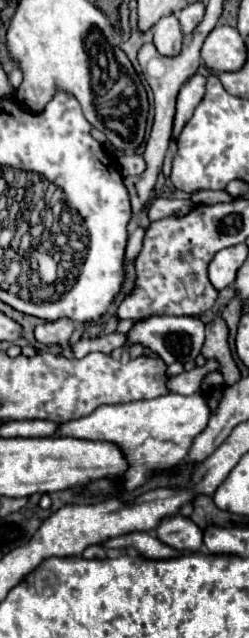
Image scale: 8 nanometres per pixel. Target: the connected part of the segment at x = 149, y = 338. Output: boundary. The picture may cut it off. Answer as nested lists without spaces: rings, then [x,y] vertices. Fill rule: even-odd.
[[[153,316],[149,320],[137,322],[127,332],[127,344],[123,348],[127,350],[135,342],[141,342],[143,346],[147,346],[151,352],[163,358],[165,364],[173,364],[173,362],[187,364],[187,362],[193,362],[201,352],[201,346],[205,342],[205,324],[193,316]]]

